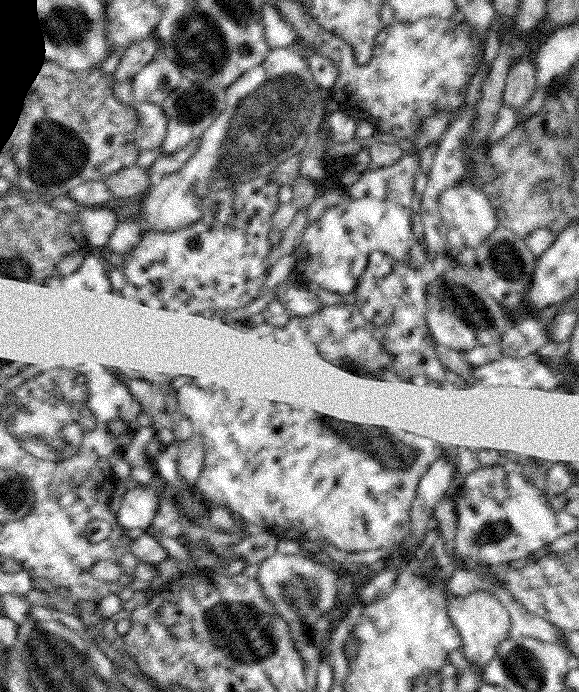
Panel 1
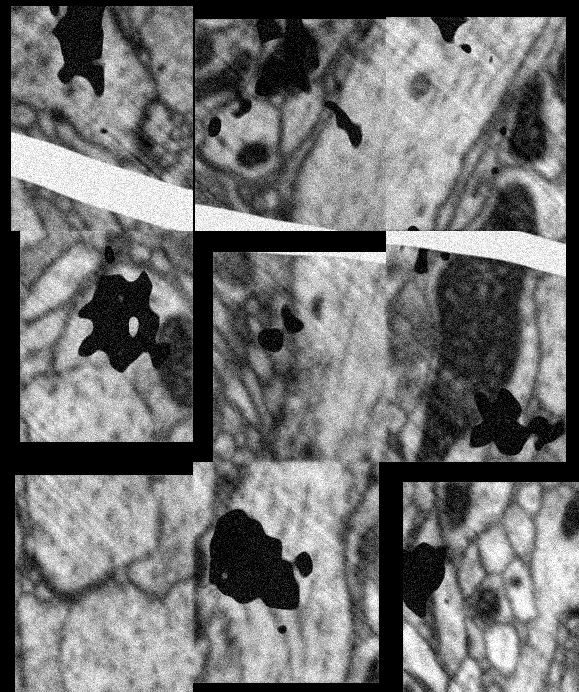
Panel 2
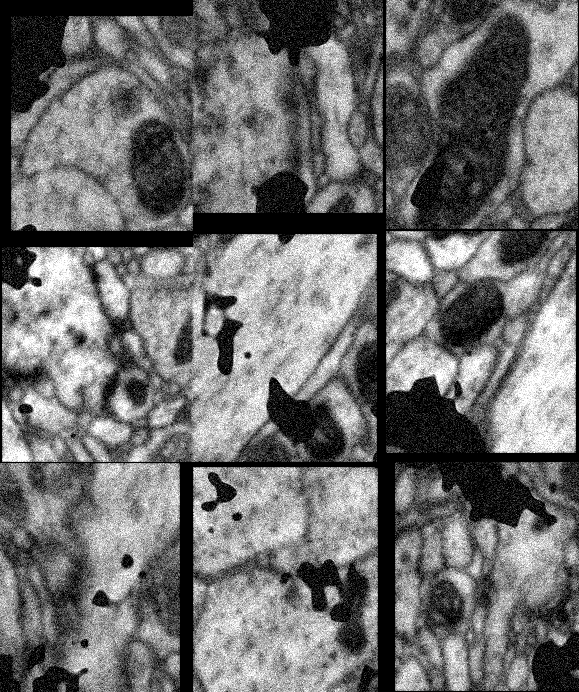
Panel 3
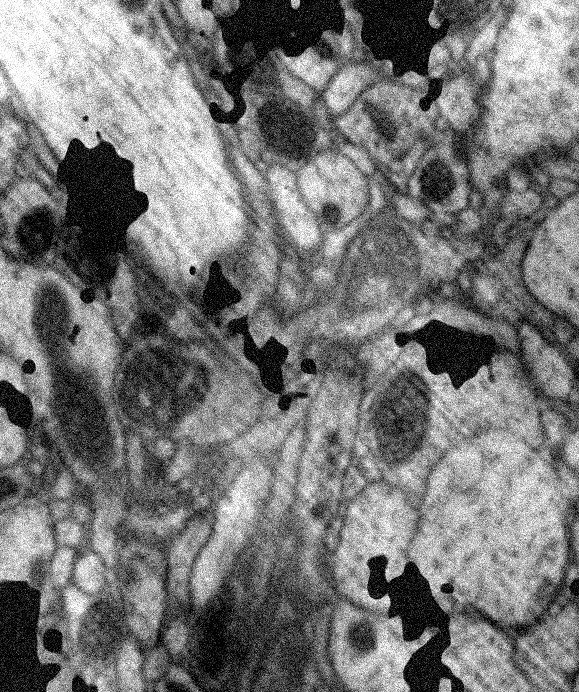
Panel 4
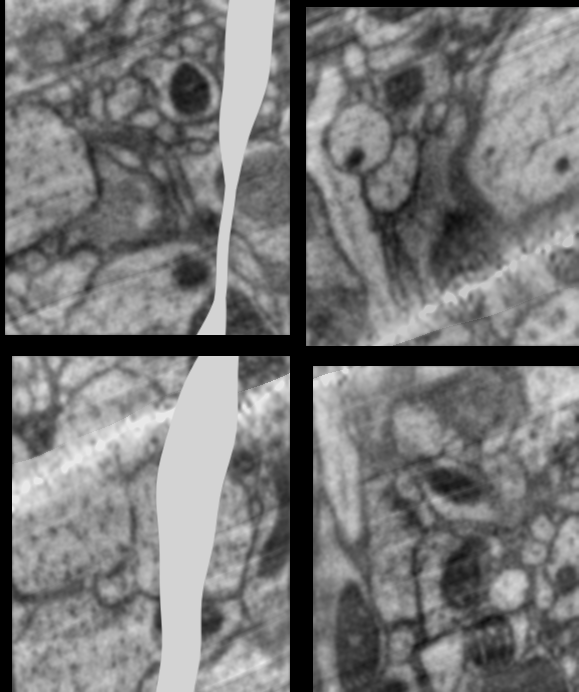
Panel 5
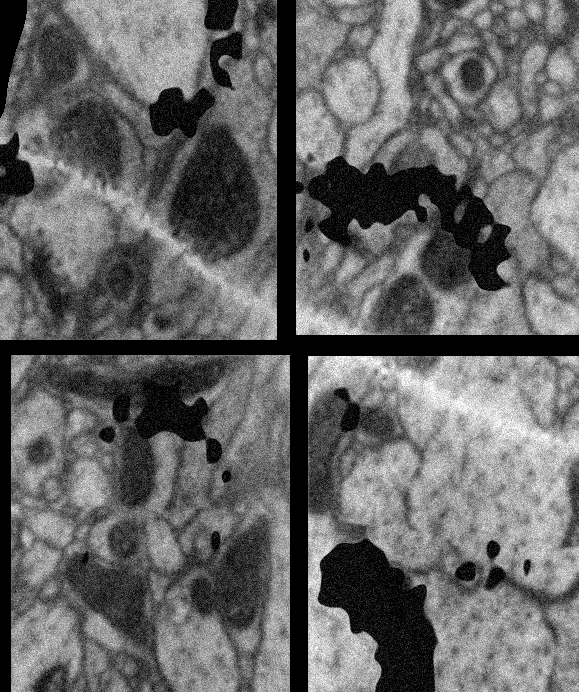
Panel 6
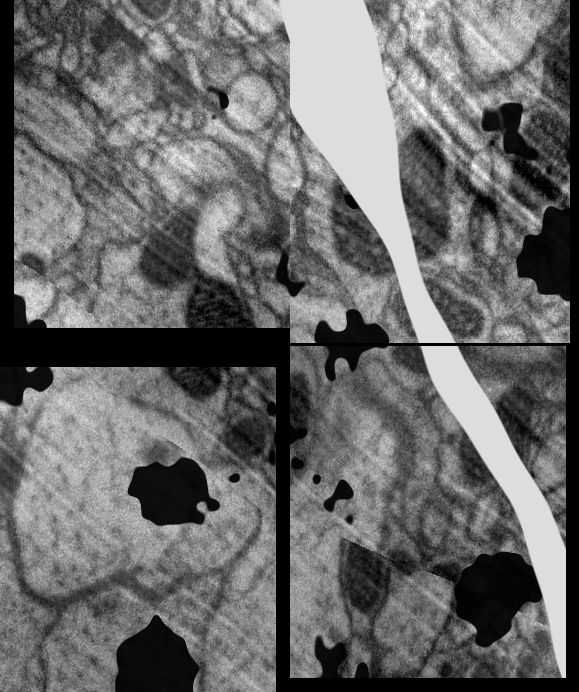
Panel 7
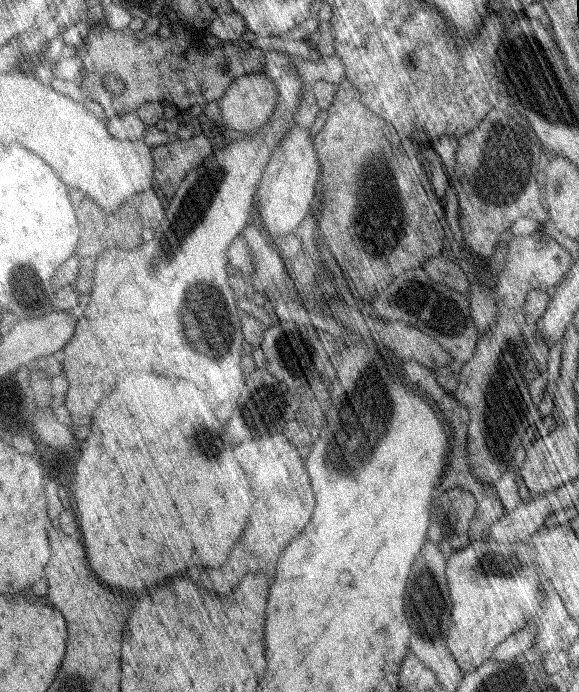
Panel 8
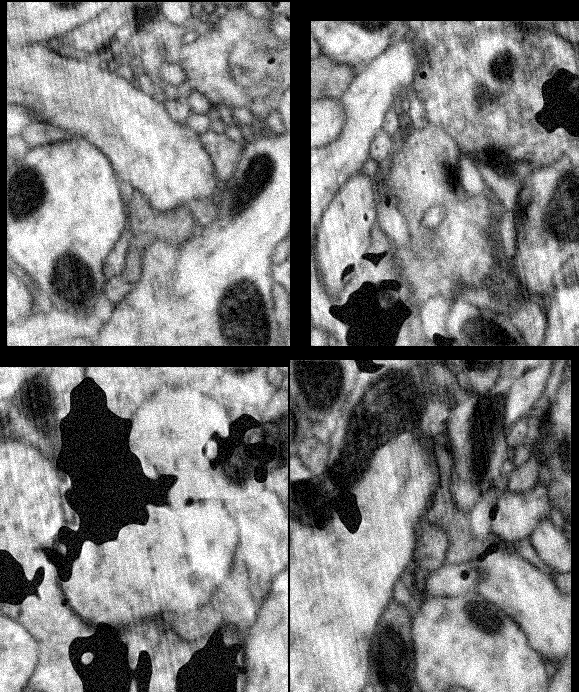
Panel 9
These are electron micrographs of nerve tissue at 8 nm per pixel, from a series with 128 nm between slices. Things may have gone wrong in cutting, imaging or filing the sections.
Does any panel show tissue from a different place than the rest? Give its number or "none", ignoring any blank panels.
1

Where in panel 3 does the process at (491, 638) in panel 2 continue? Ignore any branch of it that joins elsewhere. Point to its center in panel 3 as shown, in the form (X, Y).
(458, 684)

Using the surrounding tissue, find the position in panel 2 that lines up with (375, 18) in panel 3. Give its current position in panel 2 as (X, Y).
(426, 497)

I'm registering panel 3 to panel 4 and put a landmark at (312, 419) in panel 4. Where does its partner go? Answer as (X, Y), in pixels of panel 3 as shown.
(35, 616)

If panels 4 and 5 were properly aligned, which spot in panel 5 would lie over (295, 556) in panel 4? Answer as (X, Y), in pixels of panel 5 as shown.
(281, 541)

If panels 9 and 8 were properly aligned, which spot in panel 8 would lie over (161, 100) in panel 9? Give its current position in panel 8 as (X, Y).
(107, 110)

